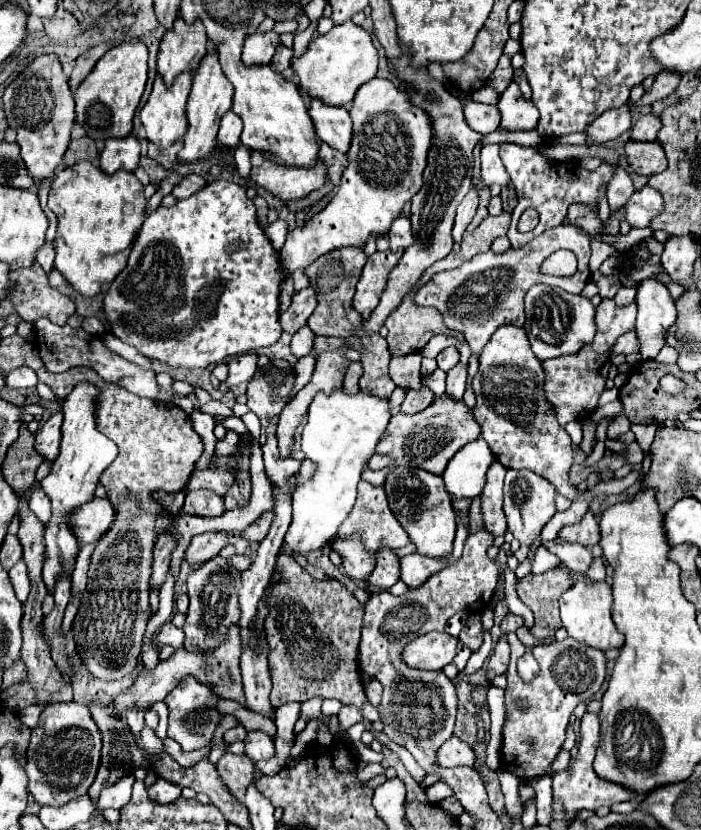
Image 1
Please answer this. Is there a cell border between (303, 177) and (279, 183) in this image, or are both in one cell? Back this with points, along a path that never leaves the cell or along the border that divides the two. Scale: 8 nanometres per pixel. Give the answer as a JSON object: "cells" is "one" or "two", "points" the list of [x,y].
{"cells":"one","points":[[289,187]]}

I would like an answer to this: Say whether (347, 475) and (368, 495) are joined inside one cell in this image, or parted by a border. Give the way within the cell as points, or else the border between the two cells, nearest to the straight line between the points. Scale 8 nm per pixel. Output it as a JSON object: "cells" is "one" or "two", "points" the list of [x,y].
{"cells":"two","points":[[336,536],[339,526],[345,521],[345,518],[351,513],[352,507],[355,505],[358,483],[362,480]]}

